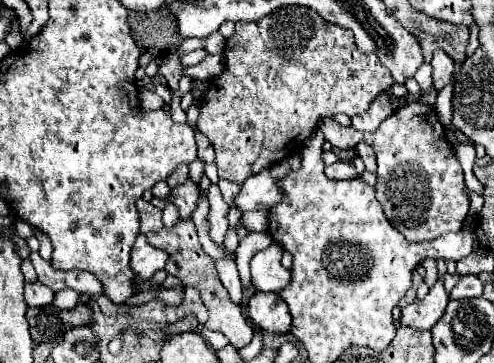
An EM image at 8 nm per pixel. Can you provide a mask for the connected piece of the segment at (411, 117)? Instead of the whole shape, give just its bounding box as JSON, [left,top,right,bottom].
[318,101,470,241]

